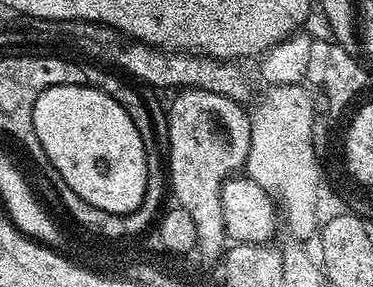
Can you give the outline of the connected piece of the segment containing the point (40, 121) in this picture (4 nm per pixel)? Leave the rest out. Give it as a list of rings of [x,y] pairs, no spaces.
[[[92,86],[48,88],[35,102],[33,125],[46,161],[53,163],[52,171],[58,172],[79,198],[120,216],[141,205],[149,177],[145,143],[127,110],[113,96]]]

